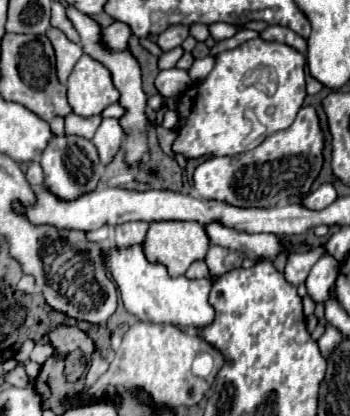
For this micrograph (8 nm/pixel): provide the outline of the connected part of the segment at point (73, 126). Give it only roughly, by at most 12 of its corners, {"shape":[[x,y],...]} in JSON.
{"shape":[[77,114],[65,118],[65,132],[93,138],[101,116],[81,118]]}

